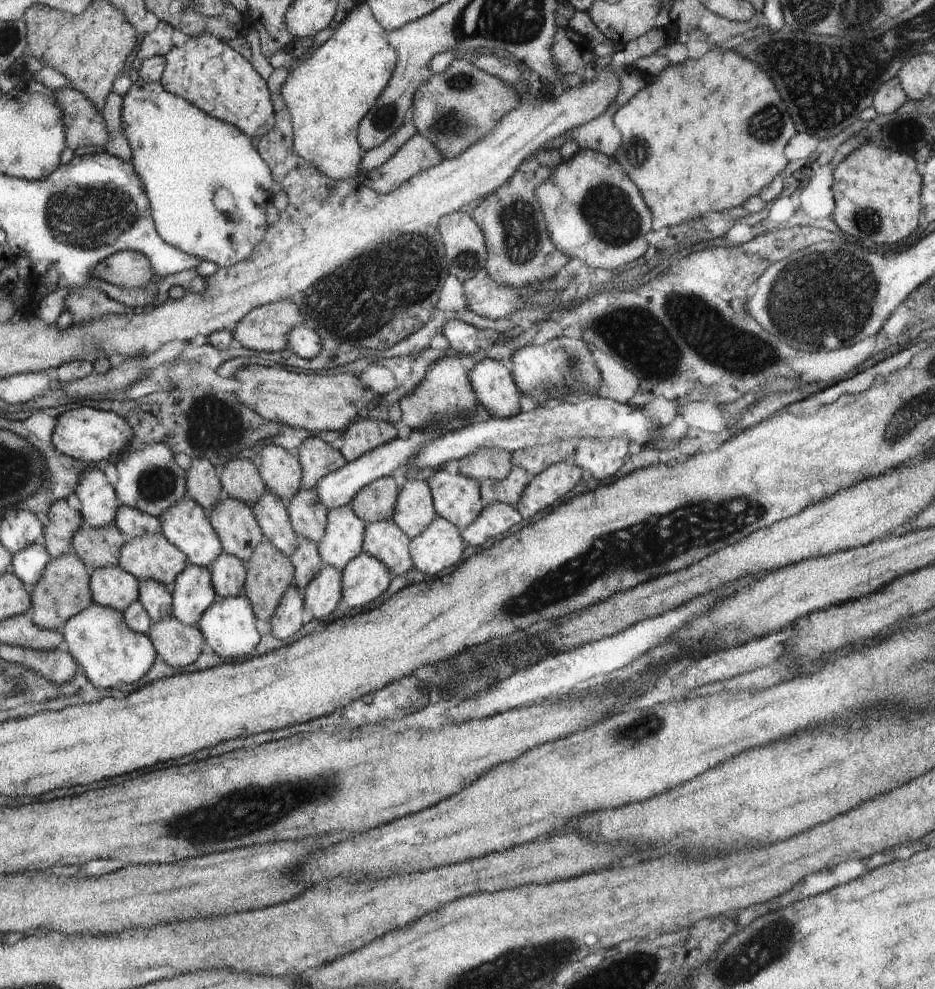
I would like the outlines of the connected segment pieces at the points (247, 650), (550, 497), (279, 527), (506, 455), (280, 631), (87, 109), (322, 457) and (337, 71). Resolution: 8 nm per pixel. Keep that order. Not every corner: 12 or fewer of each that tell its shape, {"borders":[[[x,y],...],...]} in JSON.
{"borders":[[[249,601],[217,602],[197,628],[217,656],[250,656],[261,640]],[[572,462],[531,477],[514,508],[530,520],[564,499],[585,473]],[[267,490],[250,508],[263,536],[292,557],[294,533],[287,501]],[[489,447],[458,462],[476,482],[505,480],[510,452]],[[293,584],[270,620],[278,640],[304,626],[303,599]],[[75,89],[55,90],[66,145],[108,145],[93,103]],[[317,437],[304,440],[297,460],[301,489],[347,464]],[[363,1],[281,96],[293,152],[360,174],[357,129],[397,62]]]}

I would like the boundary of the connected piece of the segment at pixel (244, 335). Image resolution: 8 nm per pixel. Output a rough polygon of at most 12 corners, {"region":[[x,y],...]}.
{"region":[[281,299],[250,311],[232,334],[243,348],[281,352],[304,322]]}

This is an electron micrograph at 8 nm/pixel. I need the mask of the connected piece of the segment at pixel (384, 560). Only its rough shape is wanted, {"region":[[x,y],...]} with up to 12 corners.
{"region":[[393,521],[367,524],[363,552],[392,578],[413,568],[410,540]]}

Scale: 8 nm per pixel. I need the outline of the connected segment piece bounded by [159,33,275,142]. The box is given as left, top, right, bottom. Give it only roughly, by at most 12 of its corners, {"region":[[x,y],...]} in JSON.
{"region":[[212,33],[165,55],[159,82],[254,142],[275,124],[250,61]]}

